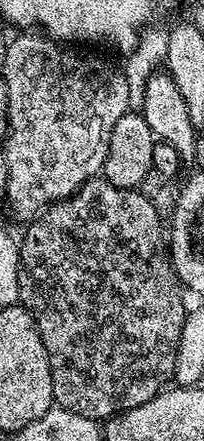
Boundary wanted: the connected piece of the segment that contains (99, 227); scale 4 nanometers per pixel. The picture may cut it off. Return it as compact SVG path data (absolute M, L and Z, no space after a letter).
M97 177L95 179L87 179L86 182L77 189L68 199L60 199L56 203L51 203L48 207L44 208L39 215L35 216L27 224L28 232L24 235L24 240L19 240L18 246L20 249L20 266L22 268L20 276L18 277L18 285L20 286L20 301L19 306L25 307L29 313L34 317L34 321L38 325L38 333L42 337L42 345L46 345L46 357L50 361L50 377L52 378L52 397L55 406L66 409L70 413L78 413L82 417L87 419L94 419L97 421L107 421L114 415L119 415L122 411L129 411L134 409L138 405L146 405L146 401L150 401L156 395L159 395L161 391L165 390L166 384L175 376L176 373L176 346L180 344L180 334L184 328L184 320L186 318L186 306L179 299L178 296L172 295L172 291L168 287L163 287L160 283L155 283L152 280L152 258L156 255L156 246L161 246L162 243L162 223L160 227L160 215L156 212L156 207L143 195L143 190L133 189L130 187L115 187L110 185L110 181L103 177Z

